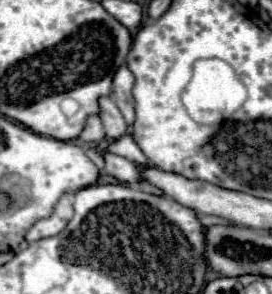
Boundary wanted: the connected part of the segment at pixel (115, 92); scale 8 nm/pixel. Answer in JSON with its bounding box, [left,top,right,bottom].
[112,63,134,125]

